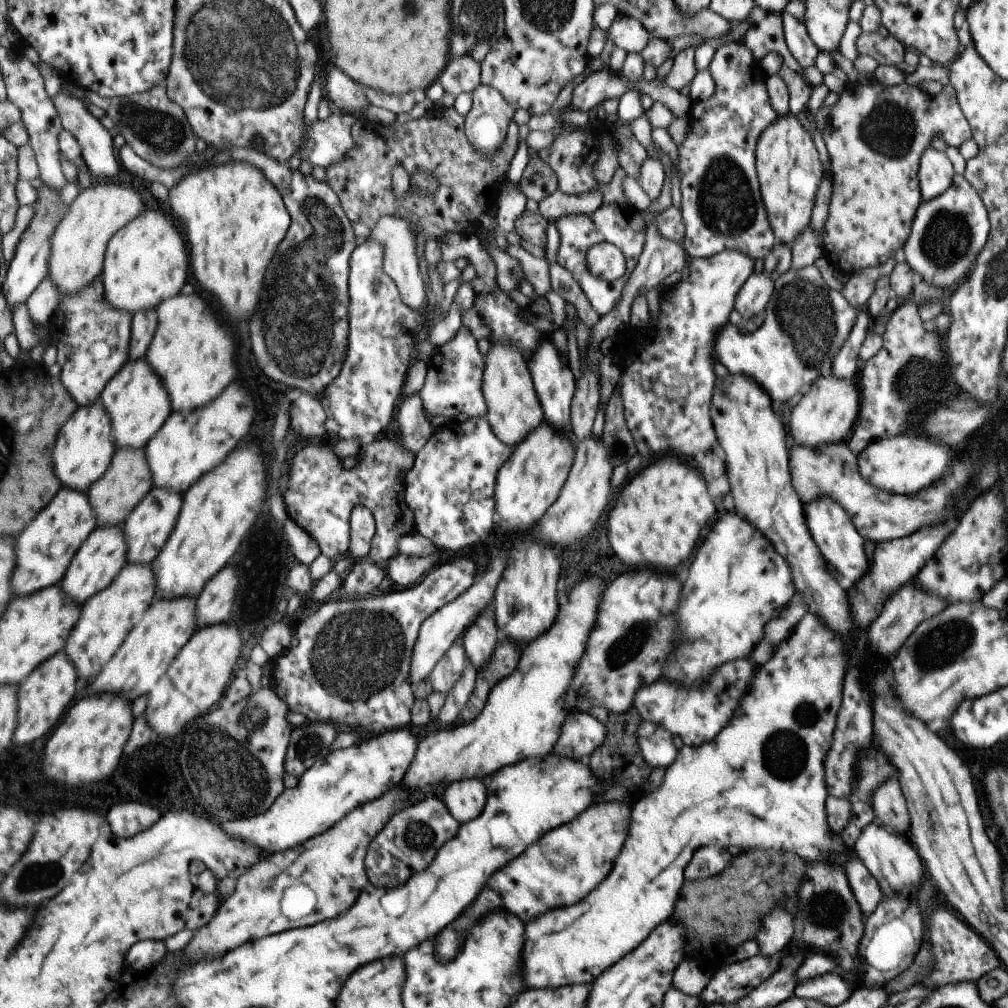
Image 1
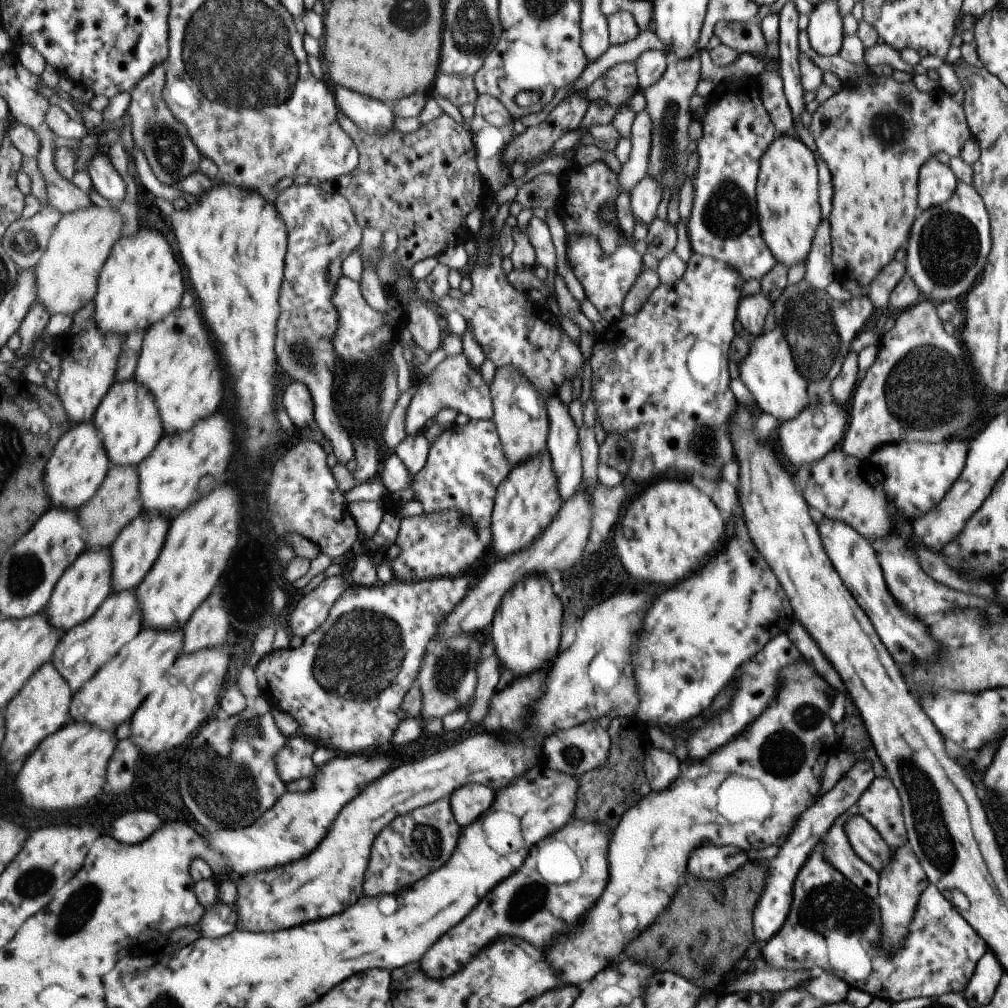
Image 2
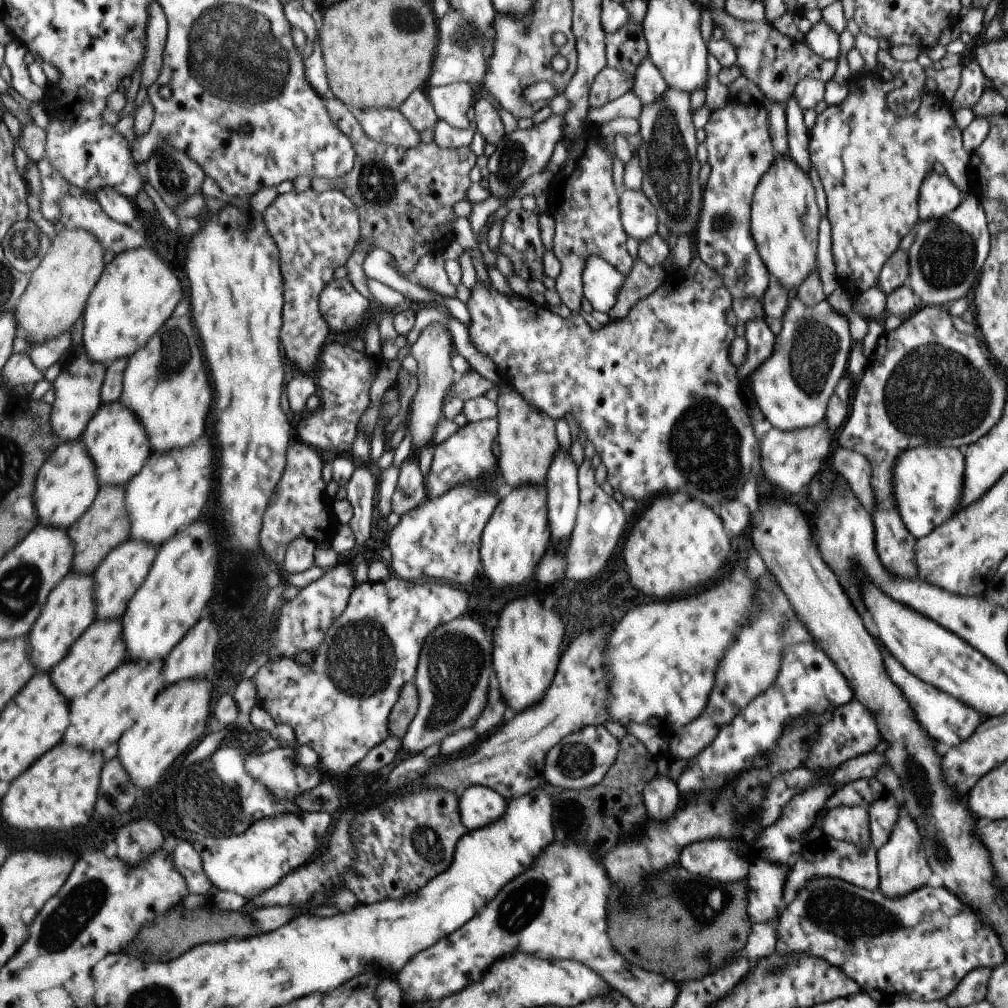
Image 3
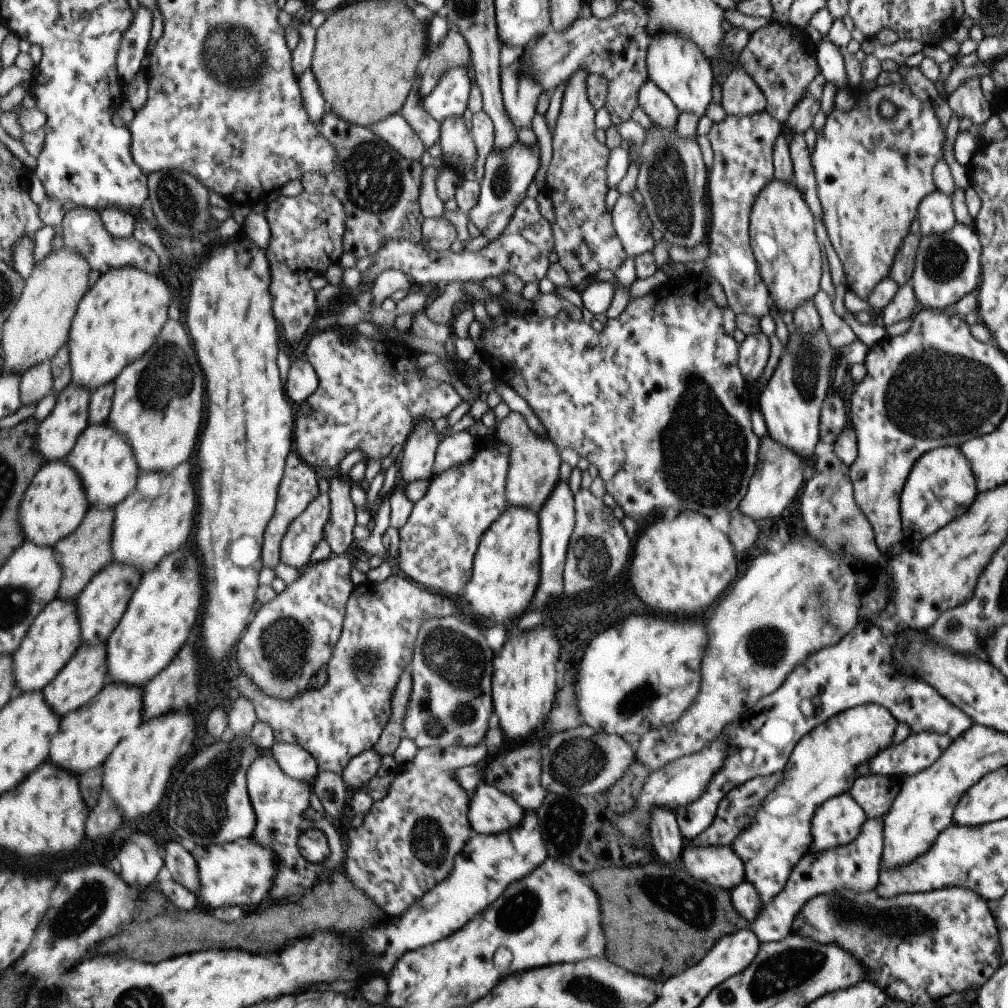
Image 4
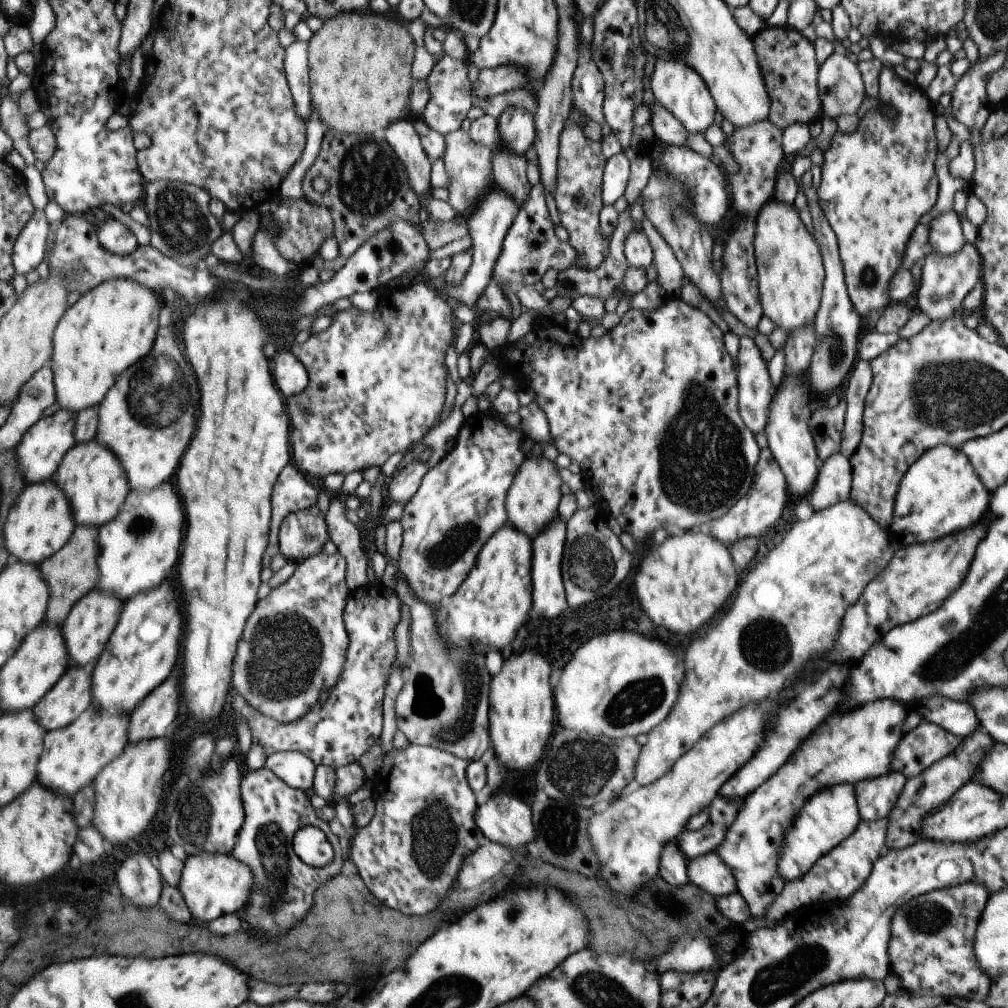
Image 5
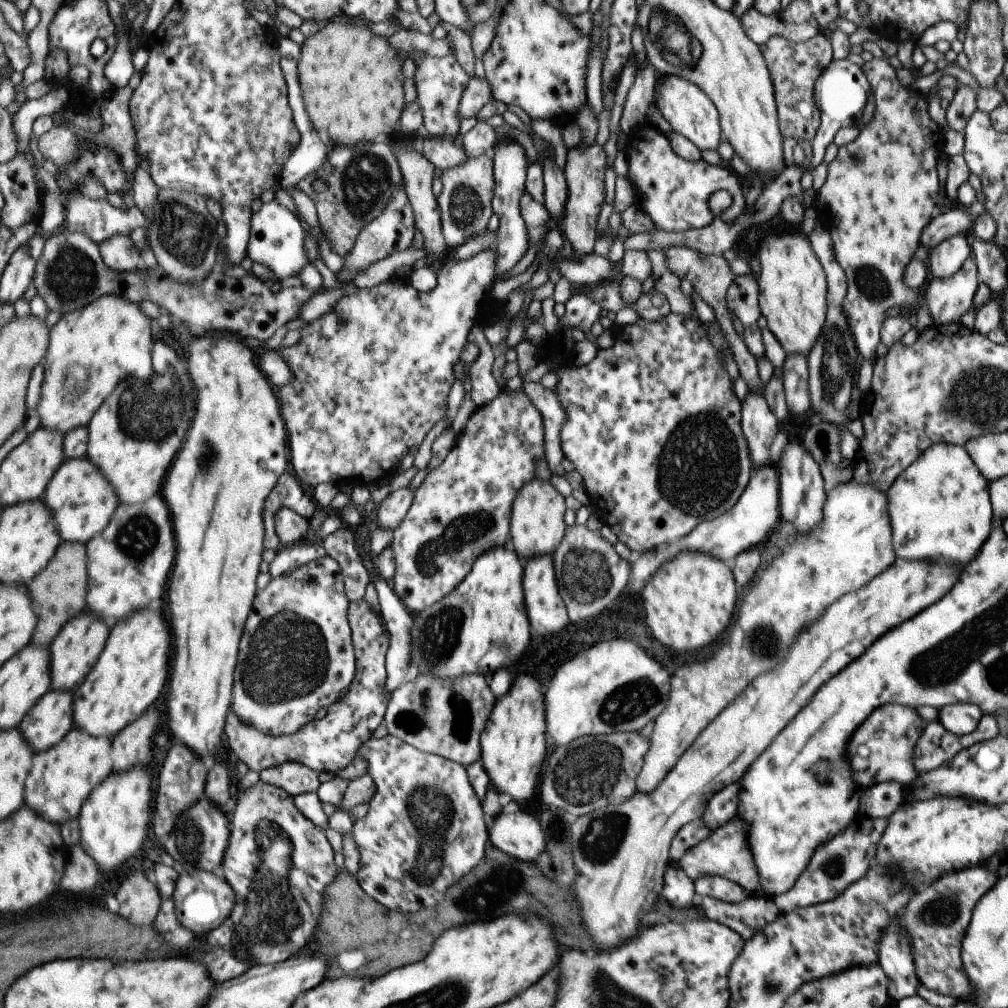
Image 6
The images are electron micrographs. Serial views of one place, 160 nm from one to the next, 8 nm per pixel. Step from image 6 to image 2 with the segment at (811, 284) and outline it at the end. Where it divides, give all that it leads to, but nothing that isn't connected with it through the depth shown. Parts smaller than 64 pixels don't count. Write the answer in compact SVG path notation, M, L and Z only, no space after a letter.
M778 135L770 142L759 157L755 198L760 233L776 262L787 268L804 262L821 216L815 156L801 139Z

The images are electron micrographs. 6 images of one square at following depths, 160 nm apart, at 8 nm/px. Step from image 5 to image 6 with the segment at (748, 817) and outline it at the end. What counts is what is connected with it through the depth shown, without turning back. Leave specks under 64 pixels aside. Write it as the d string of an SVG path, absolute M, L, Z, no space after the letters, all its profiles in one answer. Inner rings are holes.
M893 703L875 708L863 720L863 726L855 728L855 734L851 734L845 748L852 779L863 788L870 787L873 783L887 781L895 781L905 787L916 780L918 774L913 768L911 755L923 724L925 722L917 716L914 708ZM737 816L718 826L675 863L691 880L701 875L717 875L738 884L747 896L764 896L751 851L746 845L746 824Z

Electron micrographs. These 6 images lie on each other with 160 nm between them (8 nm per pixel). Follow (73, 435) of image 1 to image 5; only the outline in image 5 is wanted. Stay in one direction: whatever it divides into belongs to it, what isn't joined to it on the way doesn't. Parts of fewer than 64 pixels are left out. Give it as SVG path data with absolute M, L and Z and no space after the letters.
M51 479L31 483L19 495L7 519L4 537L12 560L41 565L43 561L53 557L70 541L76 526L74 508L68 494L55 479Z

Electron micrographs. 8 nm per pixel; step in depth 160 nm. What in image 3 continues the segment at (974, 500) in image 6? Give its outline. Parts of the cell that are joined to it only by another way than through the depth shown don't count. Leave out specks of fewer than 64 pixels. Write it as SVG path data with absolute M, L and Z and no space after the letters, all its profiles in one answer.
M921 445L897 456L892 466L894 505L907 532L913 538L921 538L953 514L963 482L963 456L957 447Z

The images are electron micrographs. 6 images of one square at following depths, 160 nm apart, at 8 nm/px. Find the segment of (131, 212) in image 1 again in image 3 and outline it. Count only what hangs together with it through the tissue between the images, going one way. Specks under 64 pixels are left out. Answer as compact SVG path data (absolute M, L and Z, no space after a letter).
M63 228L52 240L50 251L43 257L39 268L30 275L30 283L25 294L20 298L19 306L15 312L18 327L20 327L29 344L41 345L54 339L58 334L69 331L69 328L84 316L86 306L97 282L106 270L106 246L92 232L85 229Z

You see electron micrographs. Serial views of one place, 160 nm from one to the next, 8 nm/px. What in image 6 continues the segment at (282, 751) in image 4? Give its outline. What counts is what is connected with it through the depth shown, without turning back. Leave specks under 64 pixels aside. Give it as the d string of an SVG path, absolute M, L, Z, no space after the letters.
M284 762L259 774L261 781L284 788L294 797L306 792L318 792L321 786L320 774L300 762Z

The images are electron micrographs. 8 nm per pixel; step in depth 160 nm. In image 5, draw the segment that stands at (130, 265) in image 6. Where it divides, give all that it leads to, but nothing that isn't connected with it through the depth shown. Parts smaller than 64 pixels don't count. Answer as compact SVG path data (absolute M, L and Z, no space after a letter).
M109 217L106 221L97 222L98 237L102 245L112 253L131 254L138 246L137 236L119 220Z

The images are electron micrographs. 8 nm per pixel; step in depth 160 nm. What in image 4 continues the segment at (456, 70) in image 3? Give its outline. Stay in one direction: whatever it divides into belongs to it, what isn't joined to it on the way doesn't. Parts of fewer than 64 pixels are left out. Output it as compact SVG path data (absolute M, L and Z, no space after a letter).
M450 25L447 38L430 50L428 60L428 67L422 74L420 85L420 95L423 99L434 92L447 70L455 66L471 66L473 55L463 34L455 25Z

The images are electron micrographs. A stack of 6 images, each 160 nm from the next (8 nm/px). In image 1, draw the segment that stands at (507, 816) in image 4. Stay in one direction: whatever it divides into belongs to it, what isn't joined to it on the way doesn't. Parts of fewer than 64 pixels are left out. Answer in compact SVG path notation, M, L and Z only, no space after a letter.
M479 779L455 781L444 790L443 798L451 814L462 824L474 819L485 806L485 784Z

